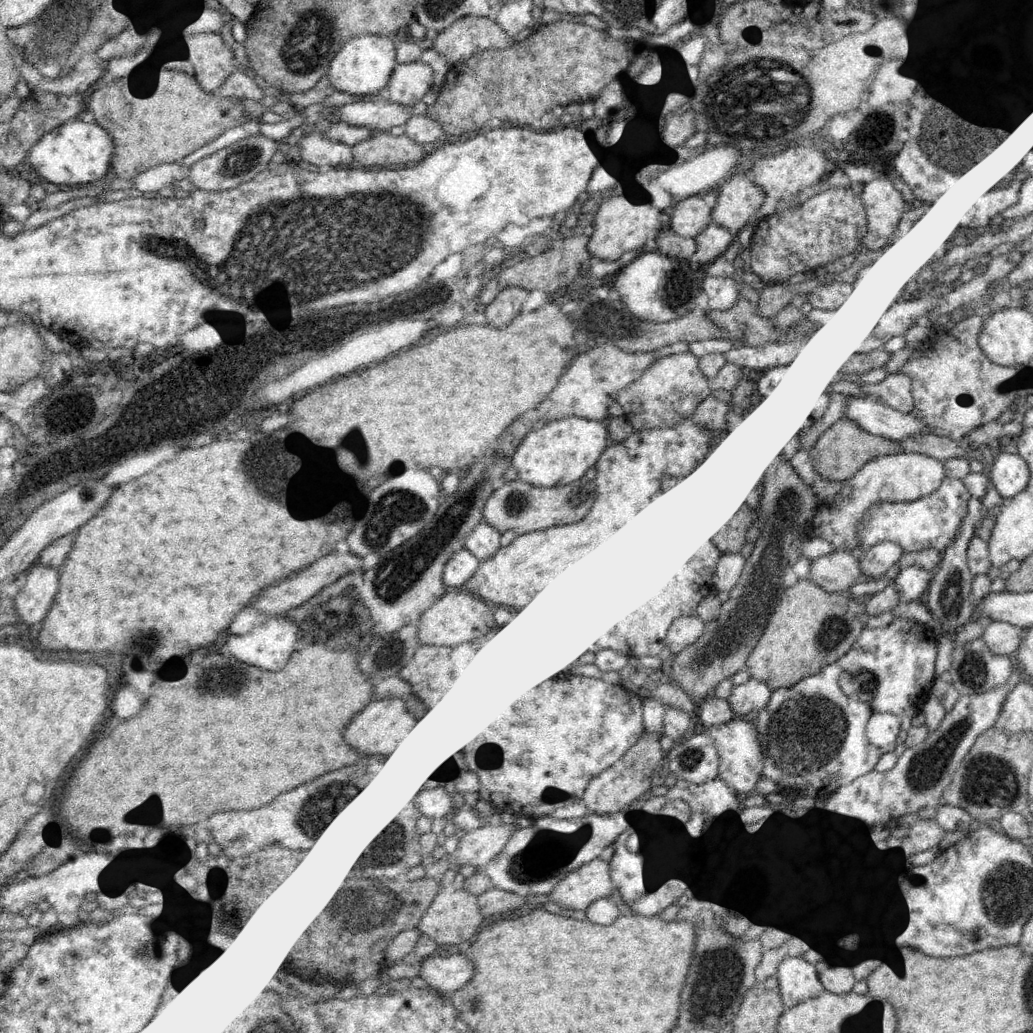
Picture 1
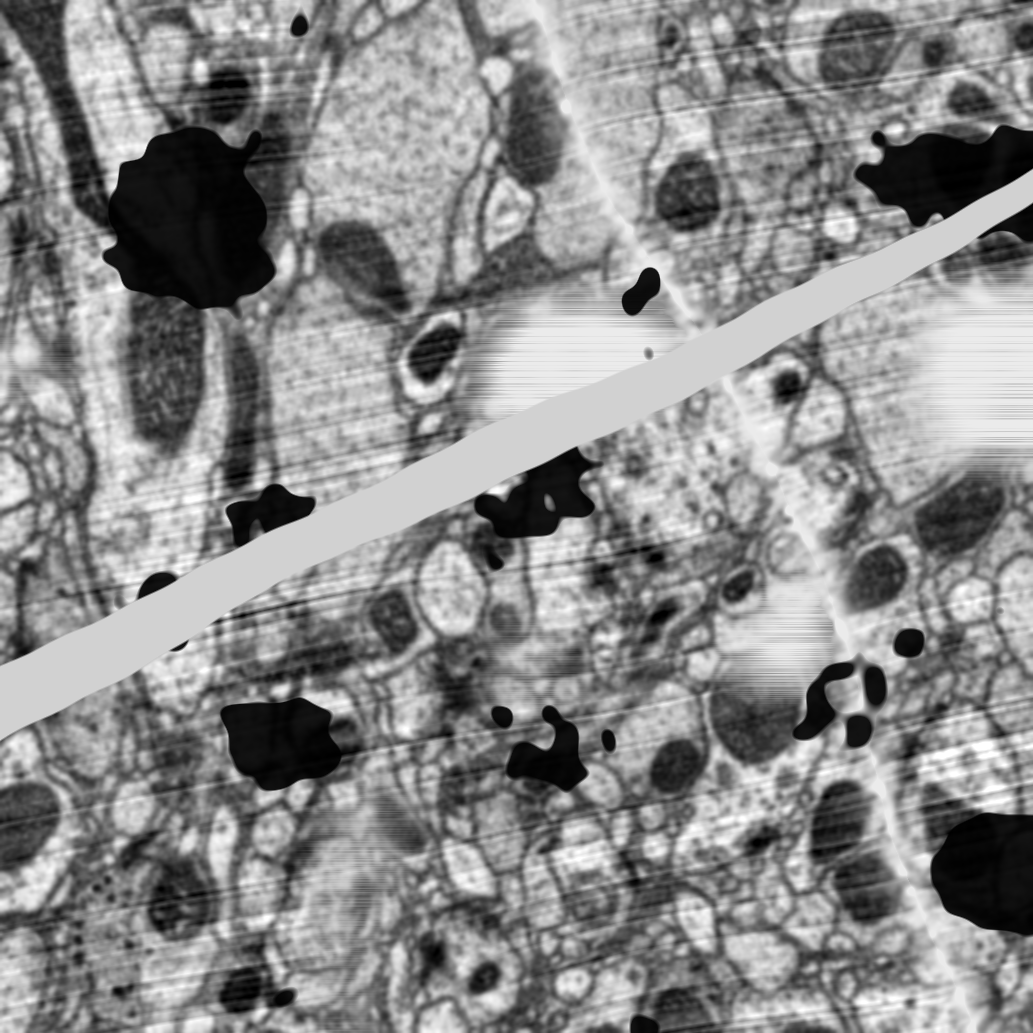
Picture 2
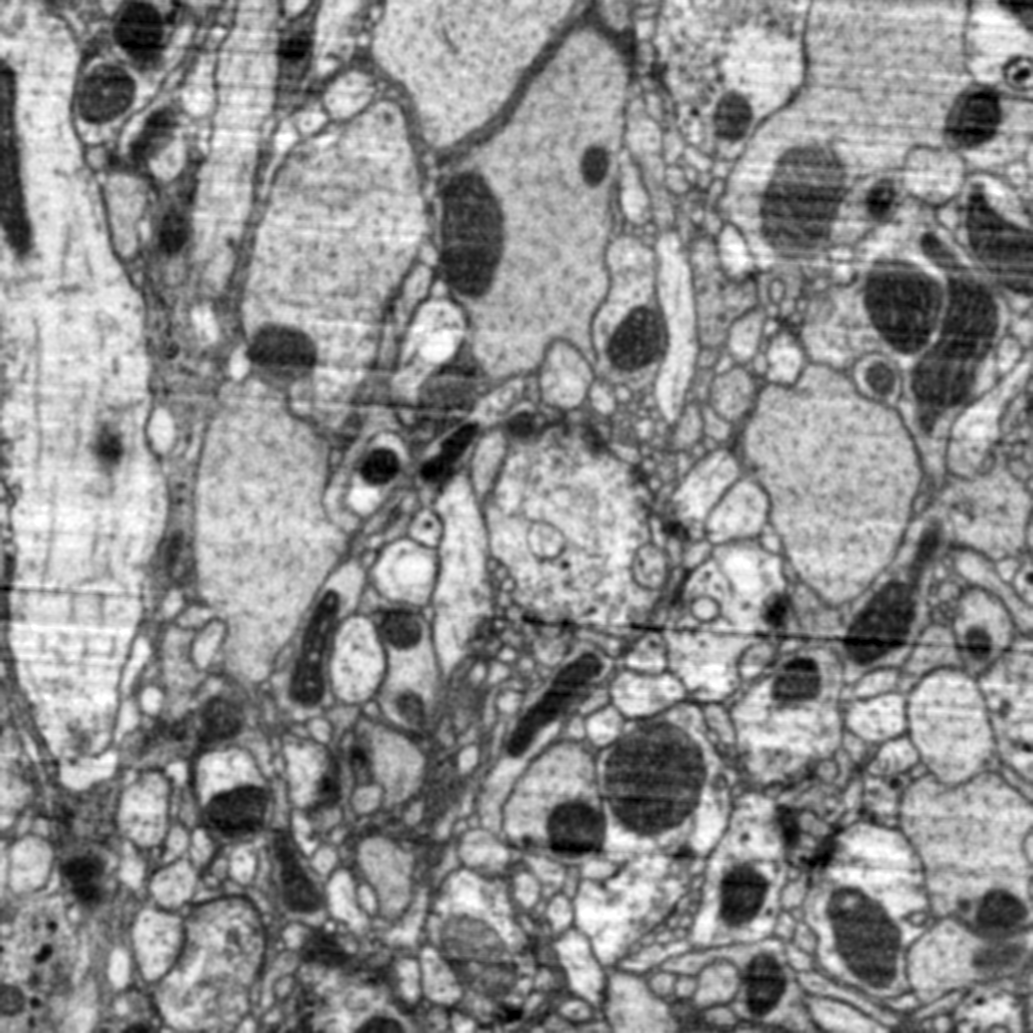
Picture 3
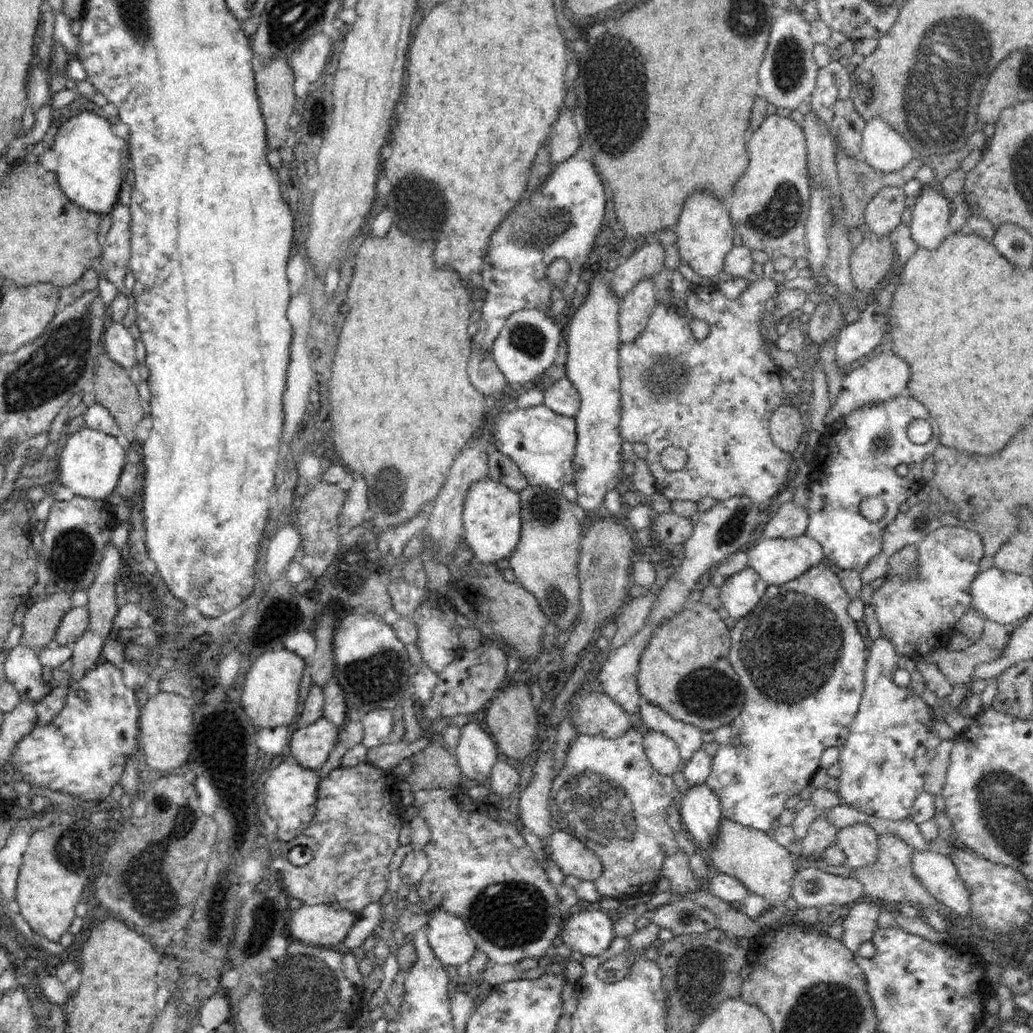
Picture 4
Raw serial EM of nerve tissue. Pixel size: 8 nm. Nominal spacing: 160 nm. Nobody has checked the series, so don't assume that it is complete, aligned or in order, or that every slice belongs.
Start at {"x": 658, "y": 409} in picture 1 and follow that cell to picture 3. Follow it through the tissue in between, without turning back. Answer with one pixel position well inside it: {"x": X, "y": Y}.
{"x": 312, "y": 774}

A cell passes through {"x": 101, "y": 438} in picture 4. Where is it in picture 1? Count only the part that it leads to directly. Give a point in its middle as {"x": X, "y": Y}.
{"x": 363, "y": 66}

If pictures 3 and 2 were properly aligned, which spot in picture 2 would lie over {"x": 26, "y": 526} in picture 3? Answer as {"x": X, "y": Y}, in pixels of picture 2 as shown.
{"x": 93, "y": 418}

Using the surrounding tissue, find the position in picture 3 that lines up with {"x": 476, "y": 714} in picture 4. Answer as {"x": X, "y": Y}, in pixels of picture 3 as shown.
{"x": 339, "y": 843}

